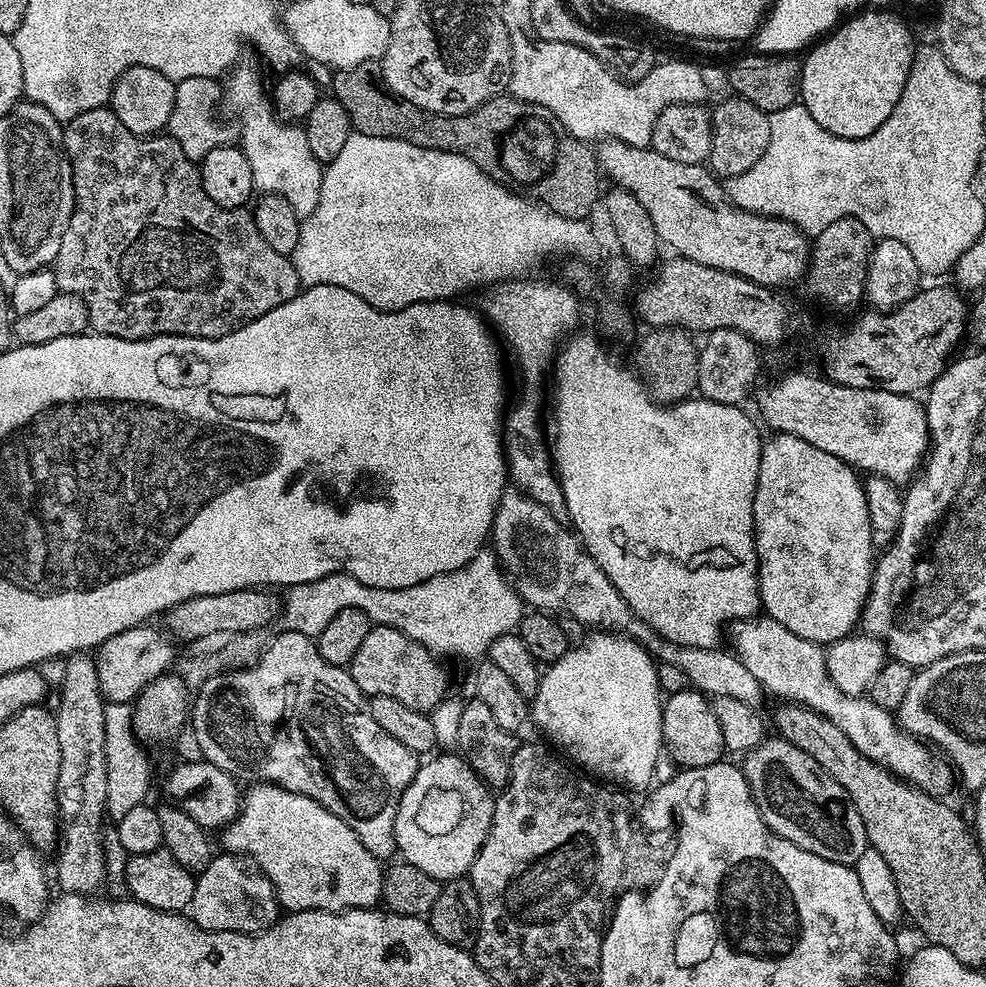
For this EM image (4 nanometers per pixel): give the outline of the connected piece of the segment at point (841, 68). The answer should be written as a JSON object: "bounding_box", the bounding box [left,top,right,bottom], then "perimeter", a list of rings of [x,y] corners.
{"bounding_box":[799,11,914,140],"perimeter":[[[872,11],[845,19],[835,31],[813,43],[800,66],[799,99],[804,108],[814,114],[818,126],[851,140],[874,134],[890,118],[902,98],[914,55],[911,30],[888,12]]]}

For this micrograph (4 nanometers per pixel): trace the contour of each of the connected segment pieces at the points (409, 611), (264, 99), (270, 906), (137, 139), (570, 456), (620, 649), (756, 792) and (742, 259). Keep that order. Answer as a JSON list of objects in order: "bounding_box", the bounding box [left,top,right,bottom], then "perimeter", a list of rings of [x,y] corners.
[{"bounding_box":[282,550,526,662],"perimeter":[[[482,550],[474,558],[470,558],[466,566],[453,572],[438,574],[426,582],[418,582],[418,586],[375,588],[358,582],[358,578],[344,572],[335,572],[318,582],[293,584],[282,600],[282,624],[289,632],[301,632],[315,638],[322,634],[322,630],[326,630],[326,625],[332,621],[334,614],[338,614],[338,610],[343,608],[360,608],[373,625],[393,628],[406,634],[414,642],[424,644],[426,650],[437,658],[461,656],[464,660],[472,660],[471,662],[479,661],[487,653],[494,638],[502,638],[502,634],[507,632],[516,632],[520,627],[520,620],[526,615],[525,602],[520,599],[495,552],[491,550]]]},{"bounding_box":[223,63,324,218],"perimeter":[[[237,63],[231,69],[228,84],[226,80],[223,85],[223,103],[227,111],[229,108],[237,116],[235,119],[240,130],[238,144],[250,162],[252,183],[261,193],[286,198],[286,202],[294,206],[294,214],[301,218],[312,216],[318,206],[318,194],[322,194],[324,168],[318,158],[314,158],[303,127],[300,124],[285,124],[277,118],[269,89],[266,84],[264,88],[260,81],[259,70],[244,63]]]},{"bounding_box":[190,855,282,932],"perimeter":[[[213,855],[210,866],[196,876],[190,919],[207,932],[263,932],[281,919],[282,907],[270,878],[245,857]]]},{"bounding_box":[54,107,302,340],"perimeter":[[[85,107],[85,112],[80,112],[73,118],[69,124],[63,125],[64,133],[64,153],[67,154],[68,160],[72,163],[72,181],[74,182],[74,198],[76,205],[72,211],[70,222],[66,226],[66,234],[62,234],[62,246],[58,246],[58,254],[56,255],[56,263],[54,271],[56,274],[56,286],[59,291],[66,294],[74,294],[78,298],[82,298],[82,302],[86,302],[86,314],[88,315],[89,329],[98,336],[113,336],[114,338],[122,338],[123,340],[149,340],[152,336],[193,336],[194,338],[222,338],[226,334],[230,334],[234,330],[238,330],[242,326],[246,326],[250,322],[254,322],[258,318],[262,318],[262,314],[270,314],[270,310],[274,310],[274,306],[282,306],[282,302],[290,302],[290,298],[294,298],[302,291],[302,285],[296,268],[293,266],[291,259],[282,254],[278,254],[278,250],[274,250],[266,242],[266,238],[262,238],[262,234],[258,234],[258,226],[254,222],[251,211],[247,207],[242,208],[223,208],[218,206],[210,198],[210,194],[206,194],[206,190],[202,190],[202,182],[200,181],[199,167],[191,160],[186,158],[186,154],[182,154],[182,146],[178,146],[178,142],[167,134],[157,134],[147,138],[143,136],[135,136],[130,130],[126,130],[126,126],[122,126],[122,122],[118,122],[118,118],[113,114],[111,107],[102,108]]]},{"bounding_box":[550,330,762,648],"perimeter":[[[580,330],[580,331],[577,331],[577,332],[576,332],[576,333],[575,333],[575,334],[572,334],[572,335],[569,335],[569,336],[568,336],[568,337],[567,337],[567,339],[565,339],[565,340],[564,340],[564,341],[563,341],[563,344],[562,344],[562,347],[561,347],[561,348],[560,348],[560,349],[559,349],[559,351],[557,351],[557,352],[556,352],[556,354],[555,354],[555,359],[554,359],[554,375],[555,375],[555,374],[556,374],[556,389],[554,389],[554,390],[553,390],[553,392],[552,392],[552,390],[551,390],[551,392],[550,392],[550,398],[551,398],[551,394],[552,394],[552,432],[551,432],[551,428],[550,428],[550,459],[551,459],[551,461],[552,461],[552,463],[553,463],[553,465],[554,465],[554,467],[555,467],[555,469],[556,469],[556,476],[557,476],[557,477],[558,477],[558,478],[559,478],[559,480],[560,480],[560,489],[561,489],[561,490],[562,490],[562,494],[563,494],[563,495],[564,495],[564,510],[565,510],[565,513],[566,513],[566,516],[567,516],[567,519],[569,519],[569,518],[570,518],[570,519],[572,519],[572,521],[570,521],[570,524],[571,524],[571,527],[572,527],[572,528],[573,528],[573,529],[574,529],[574,532],[575,532],[575,535],[576,535],[576,536],[577,536],[577,537],[578,537],[578,539],[579,539],[579,541],[580,541],[580,543],[581,543],[581,544],[583,544],[583,545],[584,545],[584,549],[585,549],[585,551],[587,551],[587,552],[588,552],[588,553],[589,553],[589,555],[591,555],[591,556],[592,556],[592,557],[593,557],[593,558],[594,558],[594,562],[598,562],[598,566],[599,566],[599,567],[600,567],[600,569],[601,569],[601,570],[602,570],[602,574],[606,574],[606,578],[610,578],[610,582],[614,582],[614,586],[615,586],[615,587],[616,587],[616,589],[617,589],[617,590],[618,590],[618,591],[619,591],[619,592],[620,592],[620,593],[621,593],[621,594],[622,594],[622,598],[626,598],[626,602],[627,602],[627,603],[628,603],[628,605],[629,605],[629,606],[630,606],[630,610],[631,610],[631,611],[632,611],[632,613],[634,613],[634,615],[635,615],[635,616],[636,616],[636,617],[638,617],[638,618],[639,618],[639,620],[640,620],[640,621],[642,621],[642,623],[643,623],[643,624],[647,624],[647,625],[648,625],[648,627],[650,627],[650,628],[653,628],[653,630],[655,630],[655,631],[656,631],[656,632],[657,632],[657,634],[659,634],[659,636],[661,636],[661,637],[662,637],[662,639],[664,639],[664,640],[669,640],[669,641],[670,641],[670,642],[674,642],[674,643],[675,643],[675,644],[679,644],[679,645],[680,645],[680,647],[682,647],[682,648],[715,648],[715,647],[717,647],[717,645],[719,645],[719,644],[720,644],[720,643],[721,643],[721,641],[720,641],[720,627],[722,627],[722,626],[723,626],[723,624],[724,624],[724,623],[726,623],[726,622],[727,622],[727,620],[729,620],[729,622],[735,622],[735,621],[737,621],[737,620],[746,620],[746,619],[749,619],[749,618],[751,618],[751,617],[753,617],[753,616],[755,616],[755,615],[757,615],[757,613],[759,613],[759,612],[760,612],[760,611],[761,611],[761,608],[762,608],[762,605],[761,605],[761,602],[760,602],[760,577],[759,577],[759,575],[758,575],[758,565],[757,565],[757,563],[756,563],[756,527],[755,527],[755,526],[754,526],[754,494],[755,494],[755,493],[756,493],[756,483],[757,483],[757,482],[758,482],[758,466],[759,466],[759,465],[760,465],[760,449],[761,449],[761,447],[762,447],[762,435],[761,435],[761,436],[760,436],[760,432],[759,432],[759,430],[758,430],[758,429],[756,429],[756,424],[757,424],[757,421],[756,421],[756,420],[755,420],[755,419],[753,419],[753,420],[754,420],[754,421],[752,421],[752,420],[751,420],[751,418],[750,418],[750,417],[748,417],[748,416],[747,416],[747,414],[746,414],[746,413],[744,413],[744,412],[743,412],[743,411],[744,411],[744,410],[745,410],[745,409],[744,409],[744,408],[743,408],[743,407],[740,407],[740,406],[737,406],[737,405],[735,405],[735,404],[719,404],[719,403],[718,403],[718,402],[714,402],[714,401],[713,401],[713,400],[705,400],[705,399],[703,399],[703,398],[689,398],[689,399],[687,399],[687,400],[681,400],[681,401],[680,401],[680,403],[679,403],[679,404],[669,404],[669,405],[667,405],[667,406],[661,406],[661,405],[659,405],[659,404],[657,404],[657,403],[656,403],[656,401],[655,401],[655,400],[653,400],[653,398],[652,398],[652,394],[651,394],[651,392],[649,392],[649,391],[648,391],[648,389],[647,389],[647,387],[646,387],[646,385],[645,385],[645,383],[644,383],[644,381],[643,381],[643,379],[641,379],[641,377],[640,377],[640,376],[639,376],[639,375],[637,375],[637,373],[636,373],[636,372],[635,372],[635,371],[633,371],[633,369],[632,369],[632,372],[633,372],[633,373],[632,373],[632,372],[631,372],[631,370],[630,370],[630,369],[628,369],[628,368],[627,368],[627,366],[626,366],[626,365],[624,365],[624,364],[620,364],[620,360],[619,360],[619,358],[618,358],[618,357],[616,357],[616,356],[611,356],[611,354],[610,354],[610,353],[608,353],[608,352],[607,352],[607,350],[606,350],[606,349],[604,349],[604,348],[603,348],[603,346],[602,346],[602,345],[600,345],[600,340],[599,340],[599,338],[598,338],[598,337],[596,337],[596,336],[591,336],[591,334],[590,334],[590,333],[588,333],[588,332],[582,332],[582,331],[583,331],[583,330]]]},{"bounding_box":[530,630,664,789],"perimeter":[[[611,630],[589,631],[578,646],[569,647],[568,652],[558,658],[558,662],[547,665],[540,677],[540,688],[530,702],[531,719],[534,724],[536,720],[537,726],[557,744],[555,747],[561,753],[564,751],[563,755],[585,773],[625,789],[647,789],[653,783],[652,775],[656,772],[656,763],[664,748],[664,705],[662,695],[660,696],[660,676],[656,673],[656,668],[658,669],[658,664],[652,653],[646,651],[644,645],[631,636]]]},{"bounding_box":[743,738,870,866],"perimeter":[[[765,738],[756,748],[752,748],[743,757],[744,777],[750,786],[750,794],[770,830],[774,830],[782,838],[794,842],[794,846],[802,846],[802,850],[810,850],[810,854],[818,854],[818,858],[826,858],[830,862],[838,862],[854,866],[863,851],[870,845],[866,838],[866,826],[862,826],[854,802],[818,766],[806,750],[798,750],[783,738]]]},{"bounding_box":[595,140,809,290],"perimeter":[[[617,140],[599,141],[595,153],[601,173],[642,202],[654,222],[657,241],[673,248],[677,257],[733,272],[773,290],[807,273],[809,237],[777,216],[760,216],[733,204],[725,185],[704,164],[674,162],[650,146],[635,148]]]}]

